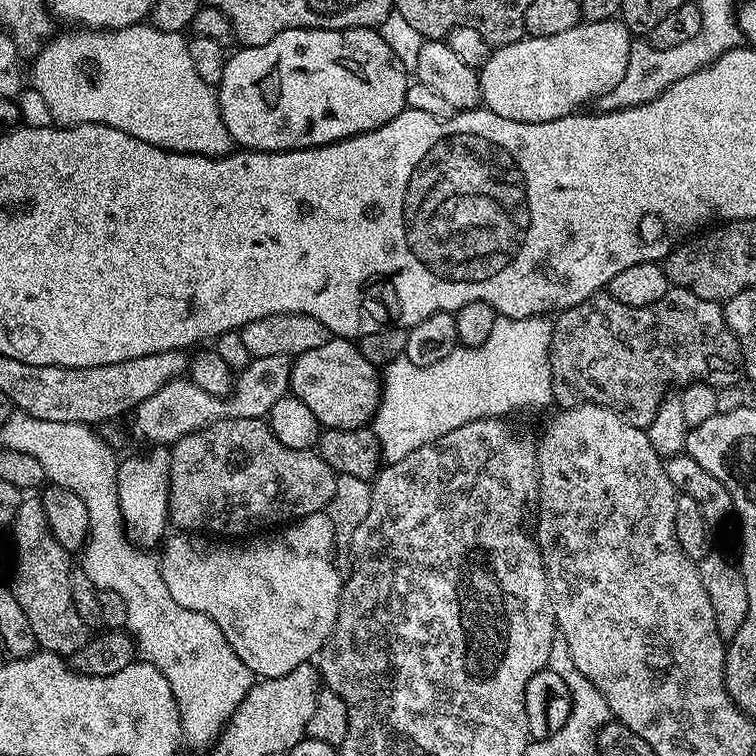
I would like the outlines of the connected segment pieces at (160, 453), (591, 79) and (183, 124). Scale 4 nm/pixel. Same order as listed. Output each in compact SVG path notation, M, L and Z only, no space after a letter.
M148 446L145 452L136 452L119 461L116 466L120 516L133 544L159 545L170 528L168 519L168 487L170 486L171 451L164 446Z
M613 18L611 20L603 20L602 22L581 22L574 25L570 30L562 30L562 34L550 34L549 36L530 36L525 35L524 39L518 42L510 42L493 47L488 53L488 61L480 67L478 75L480 77L480 99L483 107L488 111L498 114L502 118L510 118L514 122L530 122L537 124L538 122L554 122L563 116L573 115L583 104L599 101L601 96L605 96L610 90L614 90L614 86L618 86L618 82L622 82L622 74L626 74L626 62L630 58L630 50L634 43L633 33L629 32L624 25L623 19Z
M146 22L132 27L75 32L49 39L35 53L36 61L32 64L32 88L57 125L66 128L79 124L114 126L114 130L122 130L142 142L189 156L218 157L233 151L232 135L220 117L217 89L202 82L198 70L194 70L188 40L183 33L158 30Z

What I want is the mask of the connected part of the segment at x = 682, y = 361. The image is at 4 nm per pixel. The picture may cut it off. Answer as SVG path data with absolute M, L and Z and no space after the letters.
M669 287L668 293L654 306L622 306L612 296L607 294L597 294L591 296L586 302L582 302L573 308L567 308L566 311L559 313L555 317L552 326L552 341L550 342L550 374L552 375L552 399L561 409L572 408L575 404L600 404L603 408L609 408L619 413L624 419L629 420L635 428L648 429L650 422L654 422L654 414L658 414L658 406L666 399L664 392L668 388L671 380L677 380L677 385L683 386L693 382L708 384L711 388L720 389L739 385L742 380L742 369L744 366L744 355L740 349L738 338L730 330L730 326L724 317L724 309L717 301L698 298L688 288Z

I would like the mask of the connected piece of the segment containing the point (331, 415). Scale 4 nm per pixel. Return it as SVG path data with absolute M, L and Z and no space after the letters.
M330 338L326 346L317 346L315 350L306 350L301 356L292 360L291 395L296 396L306 406L310 406L310 412L324 428L363 428L371 425L372 417L376 414L376 407L380 405L380 389L382 376L377 365L366 362L362 358L359 347L348 338Z

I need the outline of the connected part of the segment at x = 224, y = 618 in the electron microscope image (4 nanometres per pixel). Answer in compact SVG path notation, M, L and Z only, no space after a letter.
M327 511L304 516L301 520L289 523L279 530L253 535L243 542L217 542L204 534L172 535L163 541L164 553L159 553L158 556L162 582L166 582L166 590L170 590L170 598L174 598L174 602L178 602L178 606L186 606L186 610L198 610L202 614L206 614L206 618L213 620L218 626L218 630L222 630L222 634L226 634L226 642L230 642L234 654L238 654L238 658L242 658L242 662L246 662L246 666L252 672L253 677L269 680L290 674L290 670L294 670L294 666L309 663L324 647L324 643L328 641L336 625L342 587L342 572L336 563L336 535L334 534L331 515Z

